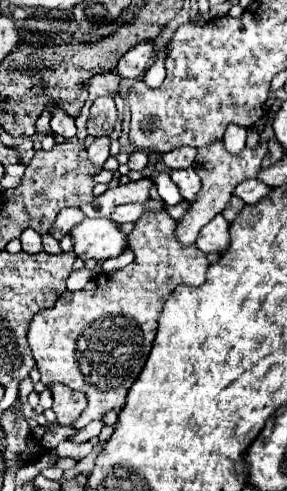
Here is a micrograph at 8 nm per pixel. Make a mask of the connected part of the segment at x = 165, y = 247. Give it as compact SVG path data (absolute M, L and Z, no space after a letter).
M165 208L161 212L145 212L145 216L137 220L133 232L129 234L131 250L135 252L135 260L129 266L117 272L99 274L97 278L89 280L89 284L83 290L65 290L57 298L57 304L53 308L43 310L33 318L27 332L27 340L37 362L37 368L41 372L41 382L47 388L53 384L65 384L71 390L81 390L87 394L85 414L81 414L79 420L73 424L75 428L83 428L91 420L101 420L105 412L119 410L125 404L127 390L145 366L145 360L153 346L157 320L165 300L179 284L201 286L205 282L205 272L209 268L207 256L195 244L181 244L175 236L175 230L177 220L173 220Z

